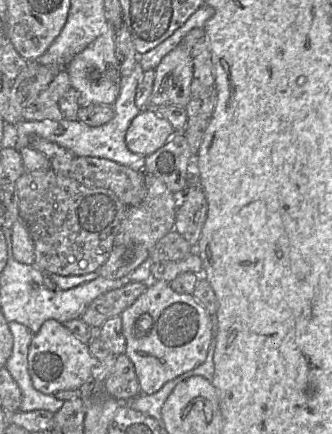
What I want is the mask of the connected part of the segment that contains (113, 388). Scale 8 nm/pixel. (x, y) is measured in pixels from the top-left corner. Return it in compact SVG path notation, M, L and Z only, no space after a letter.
M126 354L116 356L114 367L104 382L104 388L120 402L129 402L141 394L135 367Z

